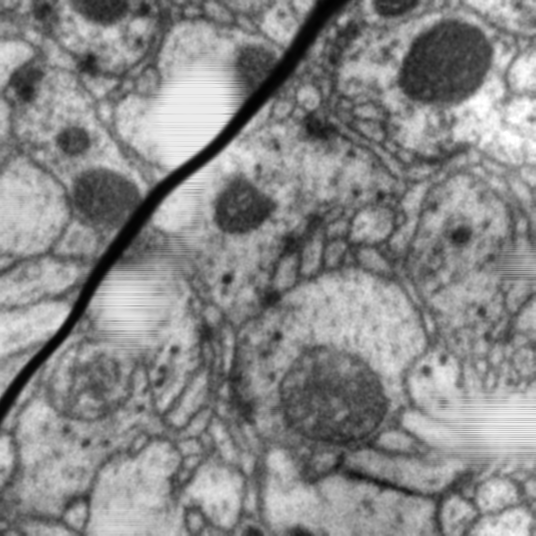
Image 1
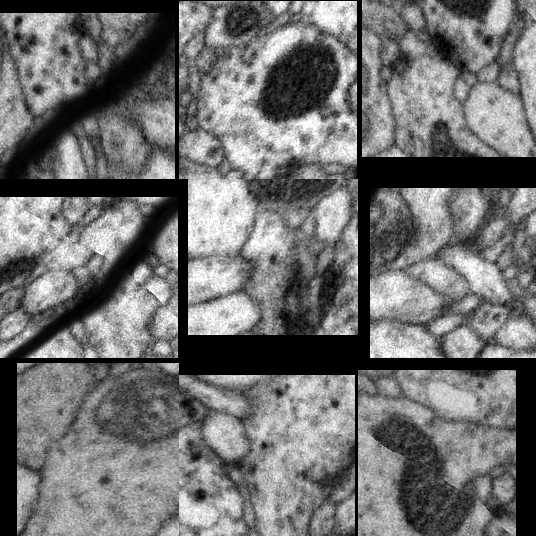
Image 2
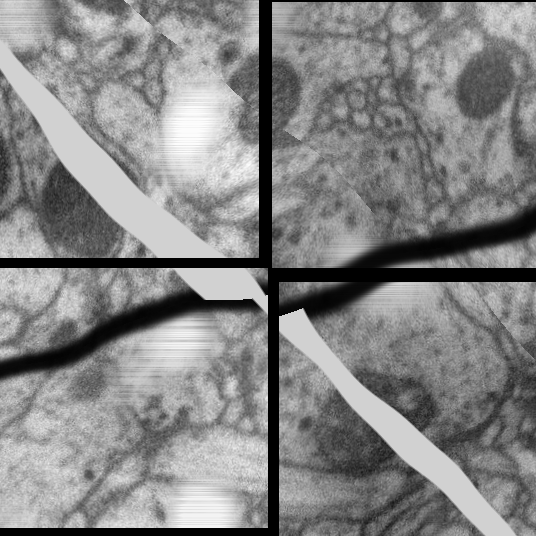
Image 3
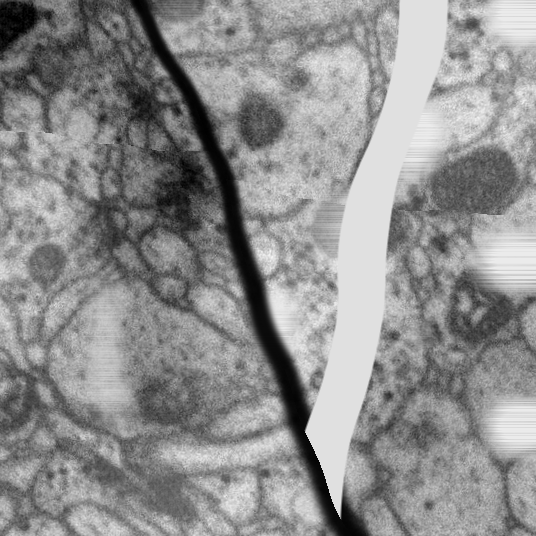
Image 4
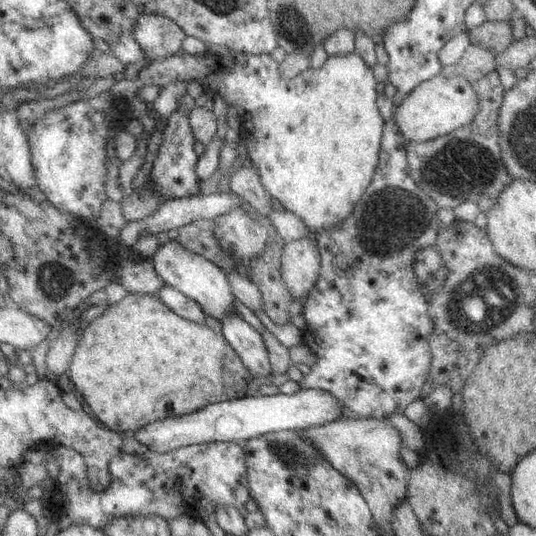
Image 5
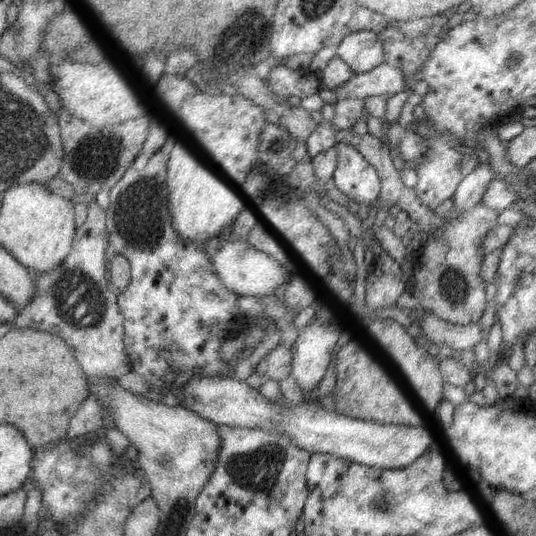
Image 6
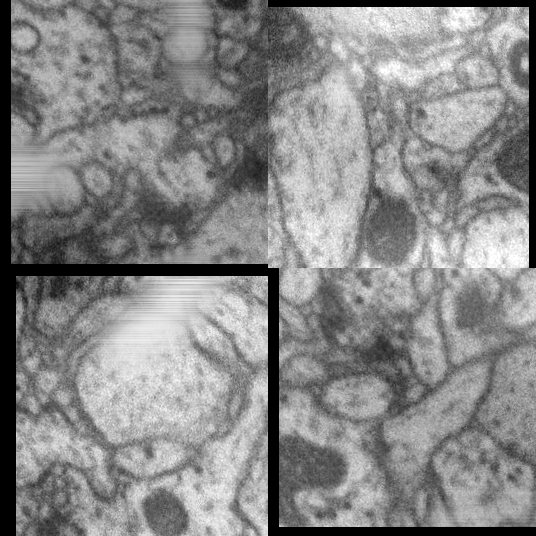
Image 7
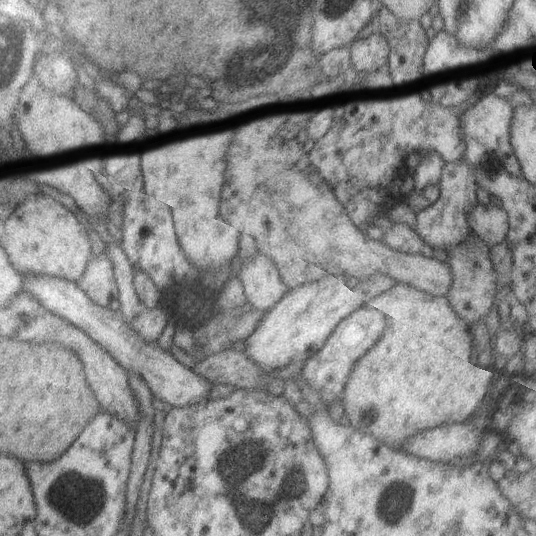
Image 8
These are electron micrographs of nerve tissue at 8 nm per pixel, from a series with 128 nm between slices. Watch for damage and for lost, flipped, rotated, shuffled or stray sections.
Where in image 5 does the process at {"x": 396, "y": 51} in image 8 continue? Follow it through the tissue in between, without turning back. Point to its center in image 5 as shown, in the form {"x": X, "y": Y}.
{"x": 106, "y": 18}

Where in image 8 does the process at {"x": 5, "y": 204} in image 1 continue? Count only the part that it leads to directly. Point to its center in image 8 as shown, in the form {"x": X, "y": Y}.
{"x": 45, "y": 238}

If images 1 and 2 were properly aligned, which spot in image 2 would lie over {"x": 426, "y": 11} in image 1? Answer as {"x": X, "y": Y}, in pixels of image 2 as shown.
{"x": 280, "y": 24}

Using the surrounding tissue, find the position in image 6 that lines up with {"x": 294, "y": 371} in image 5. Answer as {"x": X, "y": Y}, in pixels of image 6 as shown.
{"x": 261, "y": 365}

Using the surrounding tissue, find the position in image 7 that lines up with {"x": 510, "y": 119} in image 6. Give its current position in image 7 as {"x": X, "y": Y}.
{"x": 23, "y": 98}

